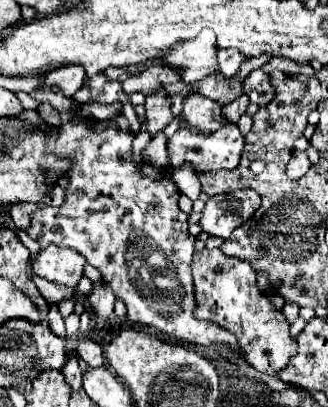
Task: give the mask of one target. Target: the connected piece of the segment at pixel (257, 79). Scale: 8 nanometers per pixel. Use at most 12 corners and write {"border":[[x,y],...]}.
{"border":[[253,70],[243,82],[251,102],[265,106],[275,96],[269,74]]}

